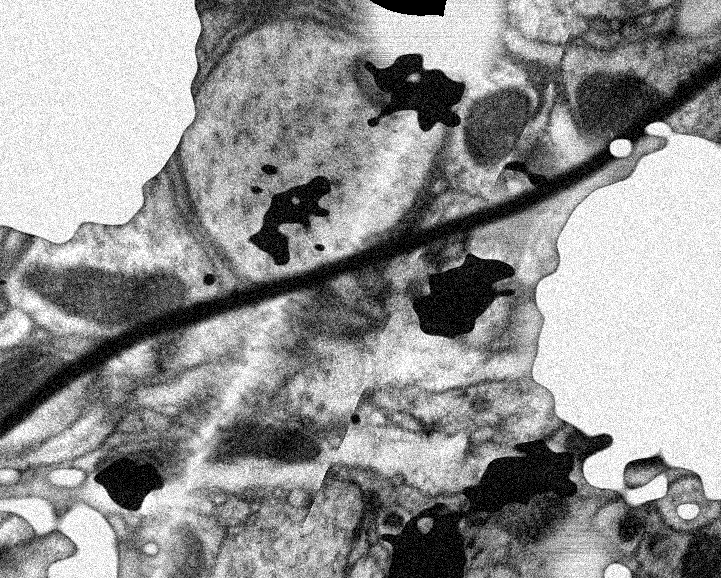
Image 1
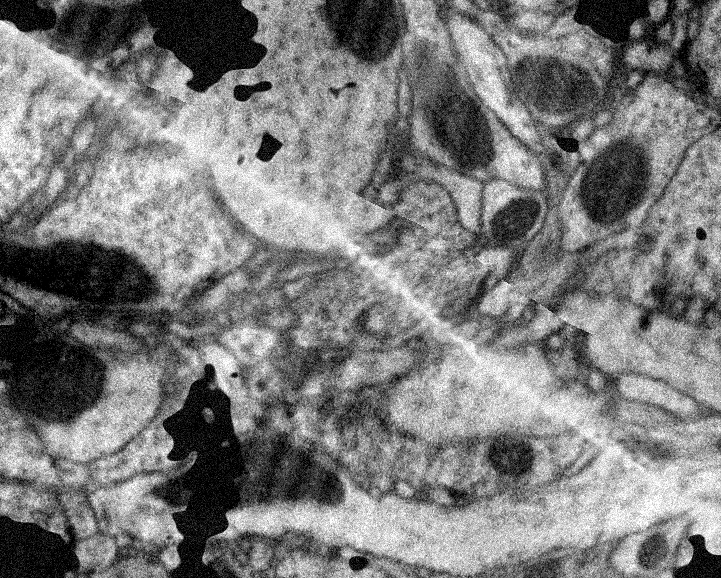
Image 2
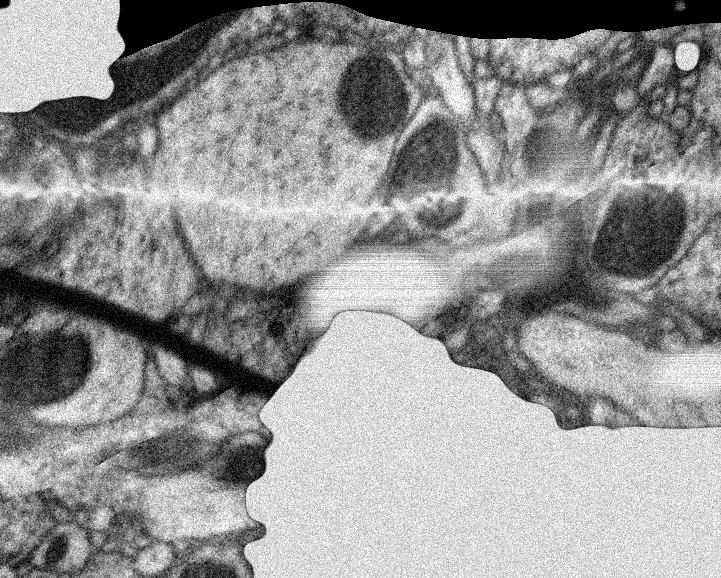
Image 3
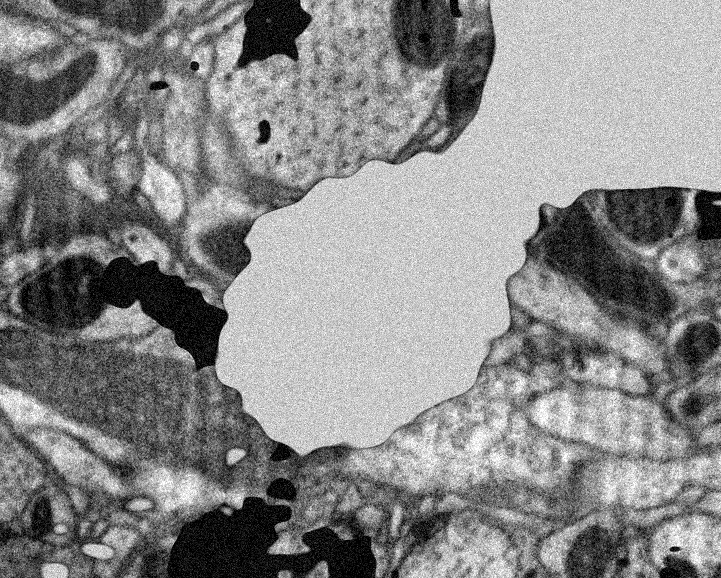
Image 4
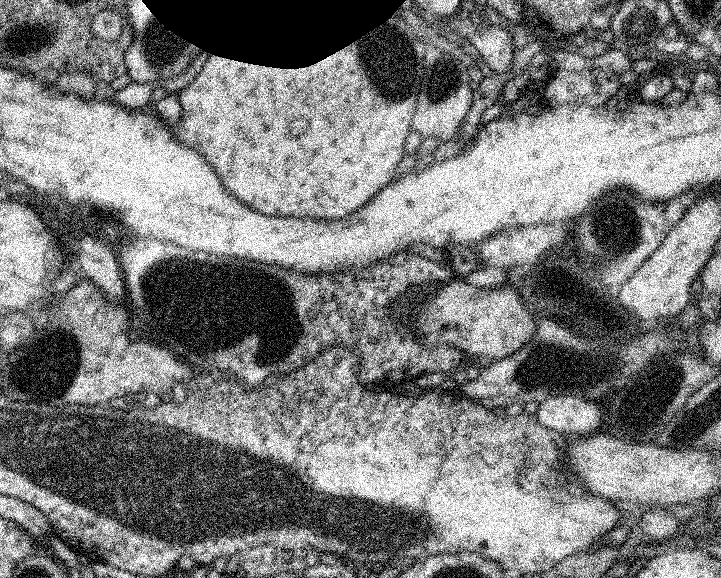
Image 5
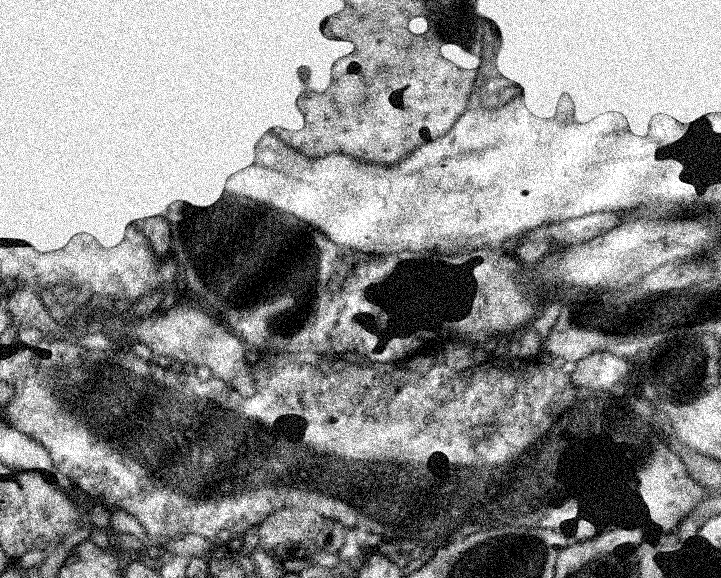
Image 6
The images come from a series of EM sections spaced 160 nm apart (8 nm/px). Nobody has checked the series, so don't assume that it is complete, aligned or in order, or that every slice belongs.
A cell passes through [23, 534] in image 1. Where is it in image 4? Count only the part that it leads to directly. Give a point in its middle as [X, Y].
[50, 518]

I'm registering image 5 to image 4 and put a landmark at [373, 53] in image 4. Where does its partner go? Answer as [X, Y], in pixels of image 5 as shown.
[337, 92]

